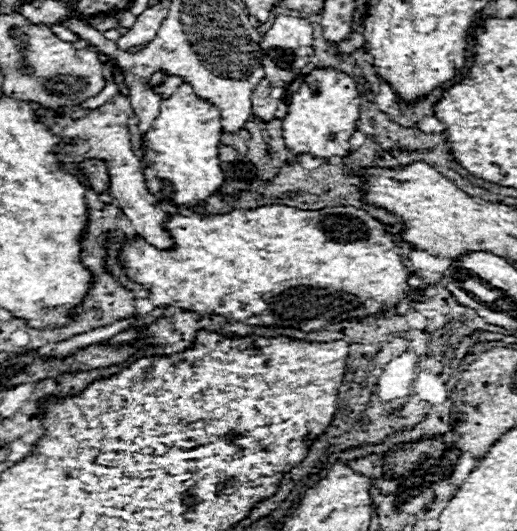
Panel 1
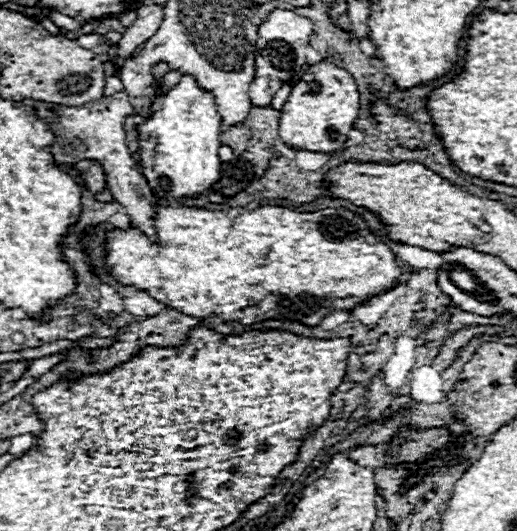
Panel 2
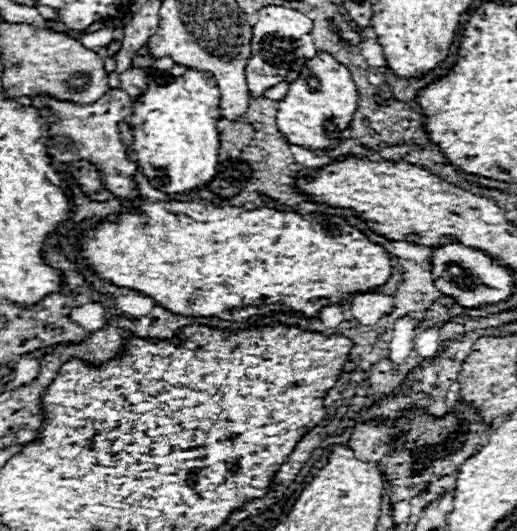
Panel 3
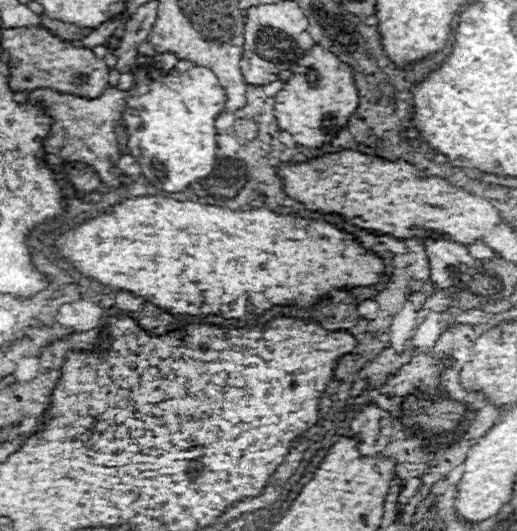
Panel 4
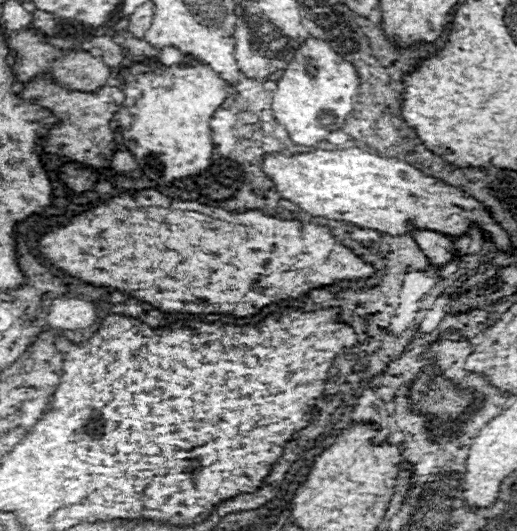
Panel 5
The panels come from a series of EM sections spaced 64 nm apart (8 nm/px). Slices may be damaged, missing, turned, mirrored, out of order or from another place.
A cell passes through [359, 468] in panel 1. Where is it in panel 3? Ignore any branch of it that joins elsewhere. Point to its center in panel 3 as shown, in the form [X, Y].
[370, 441]

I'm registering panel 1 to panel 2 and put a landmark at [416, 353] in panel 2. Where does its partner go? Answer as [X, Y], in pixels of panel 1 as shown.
[416, 353]

